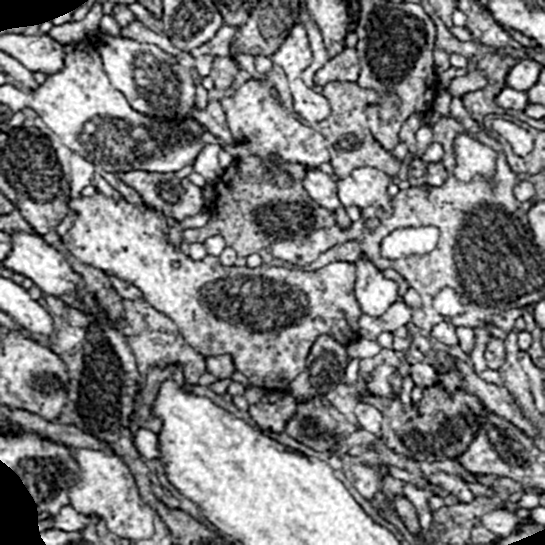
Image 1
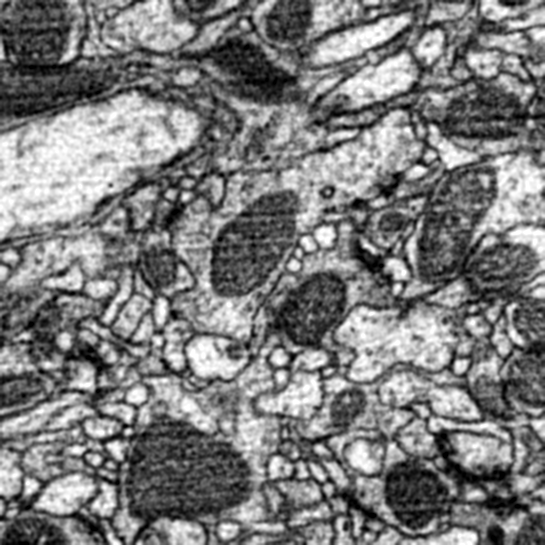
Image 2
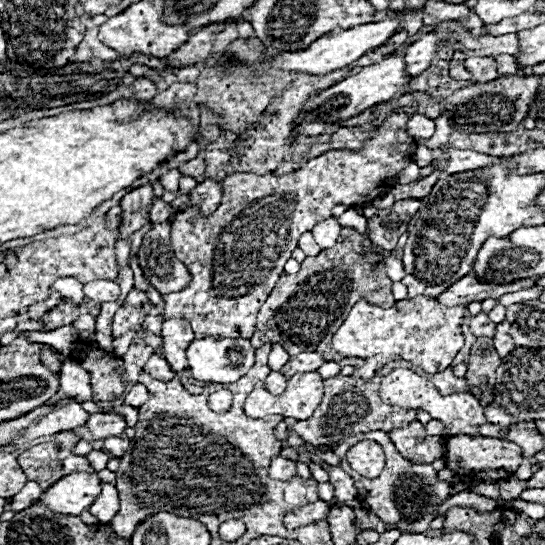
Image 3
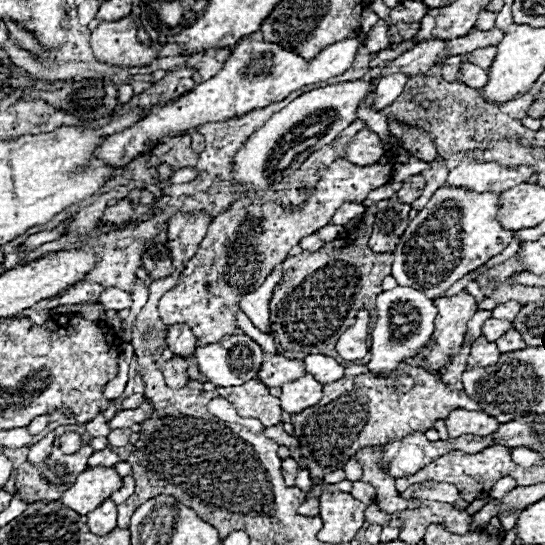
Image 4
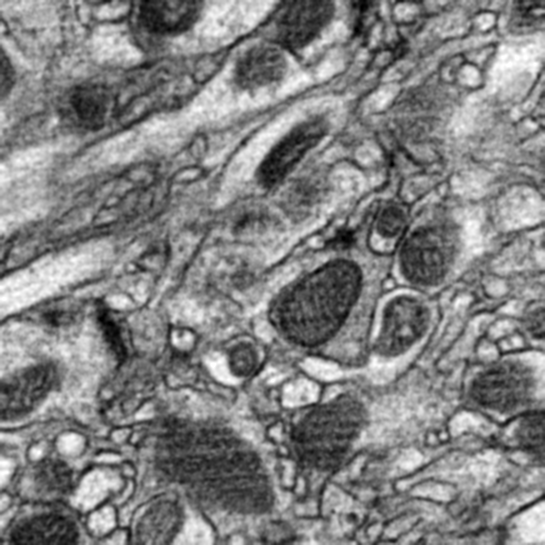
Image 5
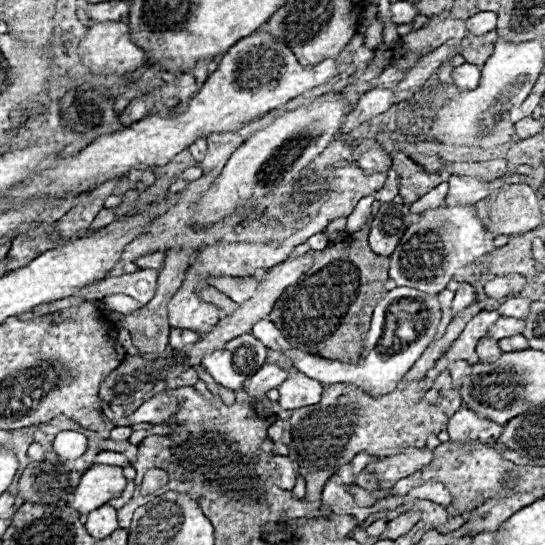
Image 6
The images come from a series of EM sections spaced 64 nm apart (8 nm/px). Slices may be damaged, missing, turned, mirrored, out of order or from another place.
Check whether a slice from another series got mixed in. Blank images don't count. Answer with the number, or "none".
none

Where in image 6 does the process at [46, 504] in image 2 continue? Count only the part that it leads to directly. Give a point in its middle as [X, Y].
[101, 483]

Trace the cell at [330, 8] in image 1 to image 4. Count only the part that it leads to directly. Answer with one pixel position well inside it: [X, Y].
[475, 475]

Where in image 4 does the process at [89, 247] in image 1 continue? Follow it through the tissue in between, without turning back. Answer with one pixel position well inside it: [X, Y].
[244, 244]

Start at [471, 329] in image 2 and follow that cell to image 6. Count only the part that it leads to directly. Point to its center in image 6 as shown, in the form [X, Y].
[507, 327]

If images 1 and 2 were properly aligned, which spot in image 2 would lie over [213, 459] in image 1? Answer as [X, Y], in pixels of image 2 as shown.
[139, 129]

